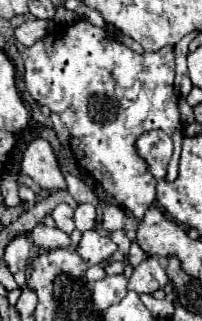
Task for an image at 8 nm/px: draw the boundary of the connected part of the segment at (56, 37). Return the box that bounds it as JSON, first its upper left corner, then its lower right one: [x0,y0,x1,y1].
[22,19,184,219]

